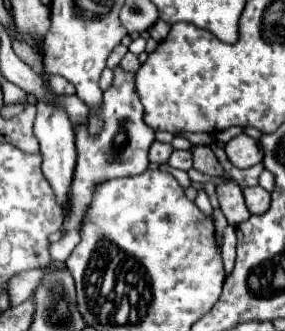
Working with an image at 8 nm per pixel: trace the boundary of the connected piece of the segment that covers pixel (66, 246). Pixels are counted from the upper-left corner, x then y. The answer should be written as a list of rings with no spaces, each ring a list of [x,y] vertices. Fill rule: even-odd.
[[[121,67],[113,69],[113,85],[103,93],[101,117],[105,121],[103,131],[97,137],[87,133],[87,127],[79,127],[75,133],[77,141],[77,167],[75,167],[75,185],[71,191],[71,223],[65,223],[67,235],[49,245],[53,261],[65,261],[73,247],[79,243],[79,223],[85,215],[87,203],[91,203],[91,187],[103,179],[113,177],[131,177],[147,169],[149,147],[155,141],[155,131],[143,123],[143,107],[135,95],[135,75],[127,73]]]

